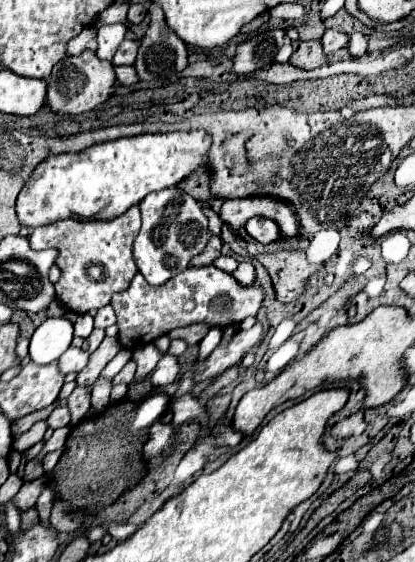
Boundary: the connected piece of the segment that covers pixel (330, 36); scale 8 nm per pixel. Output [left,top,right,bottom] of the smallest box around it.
[321,29,349,55]

